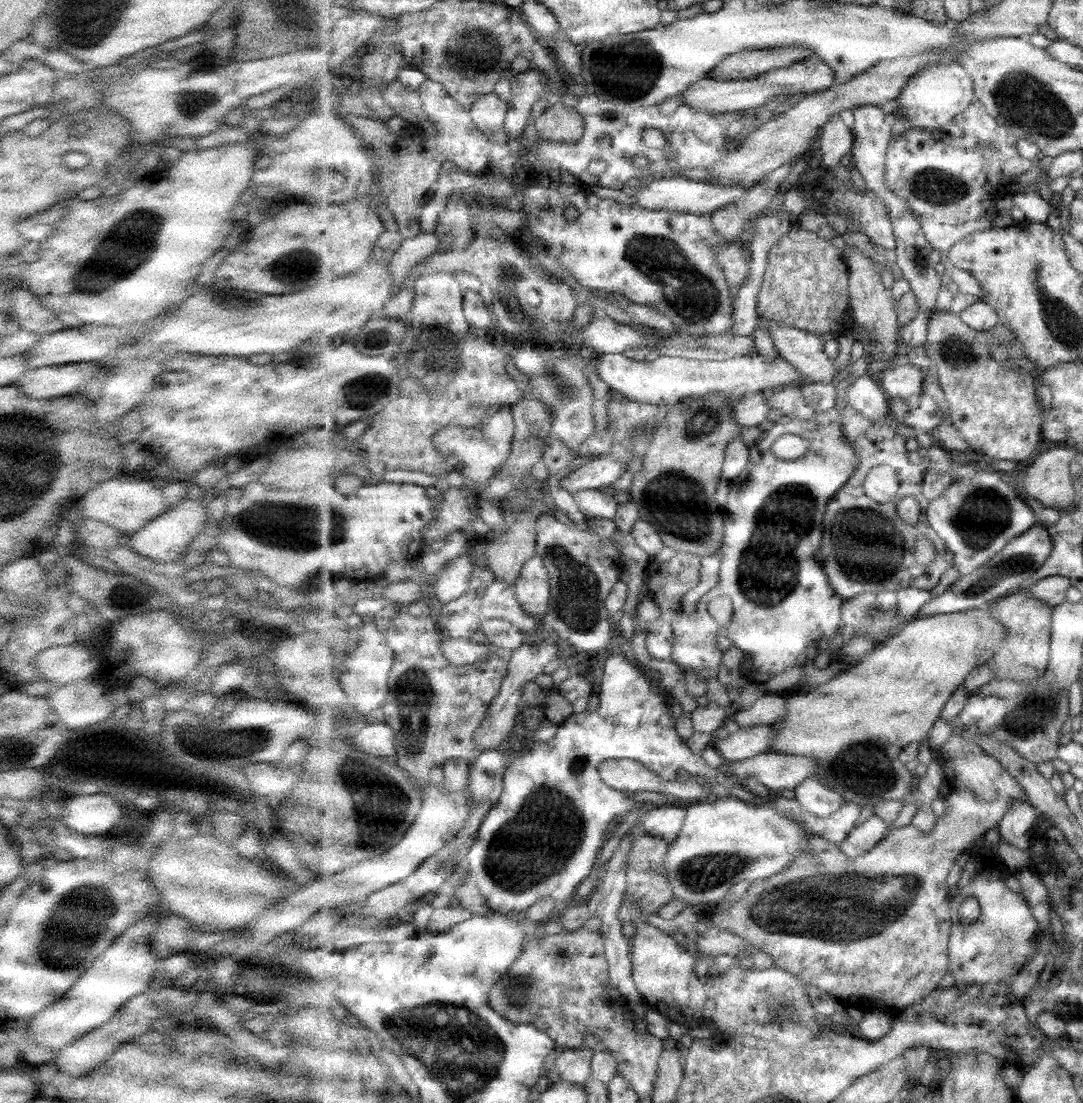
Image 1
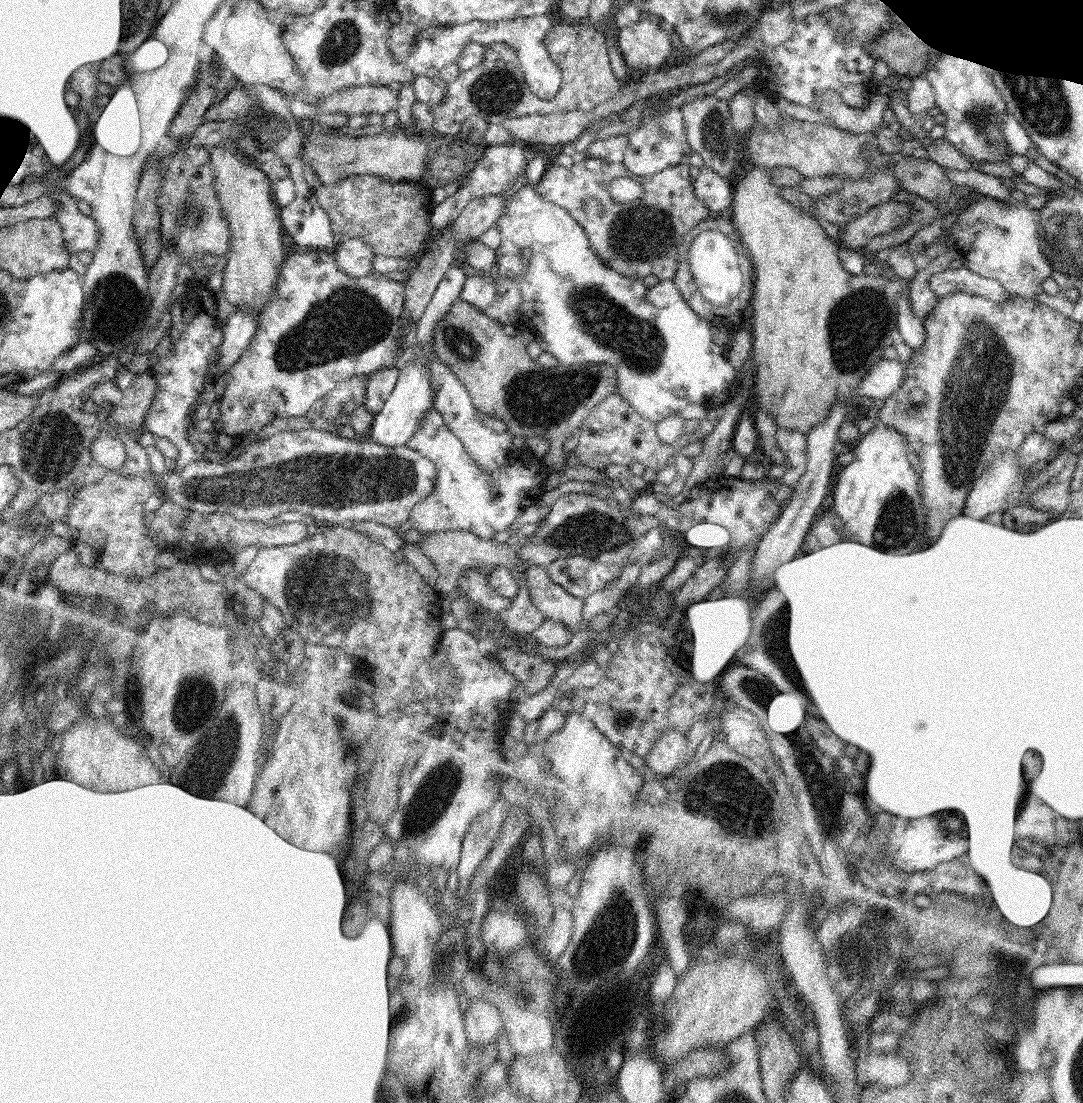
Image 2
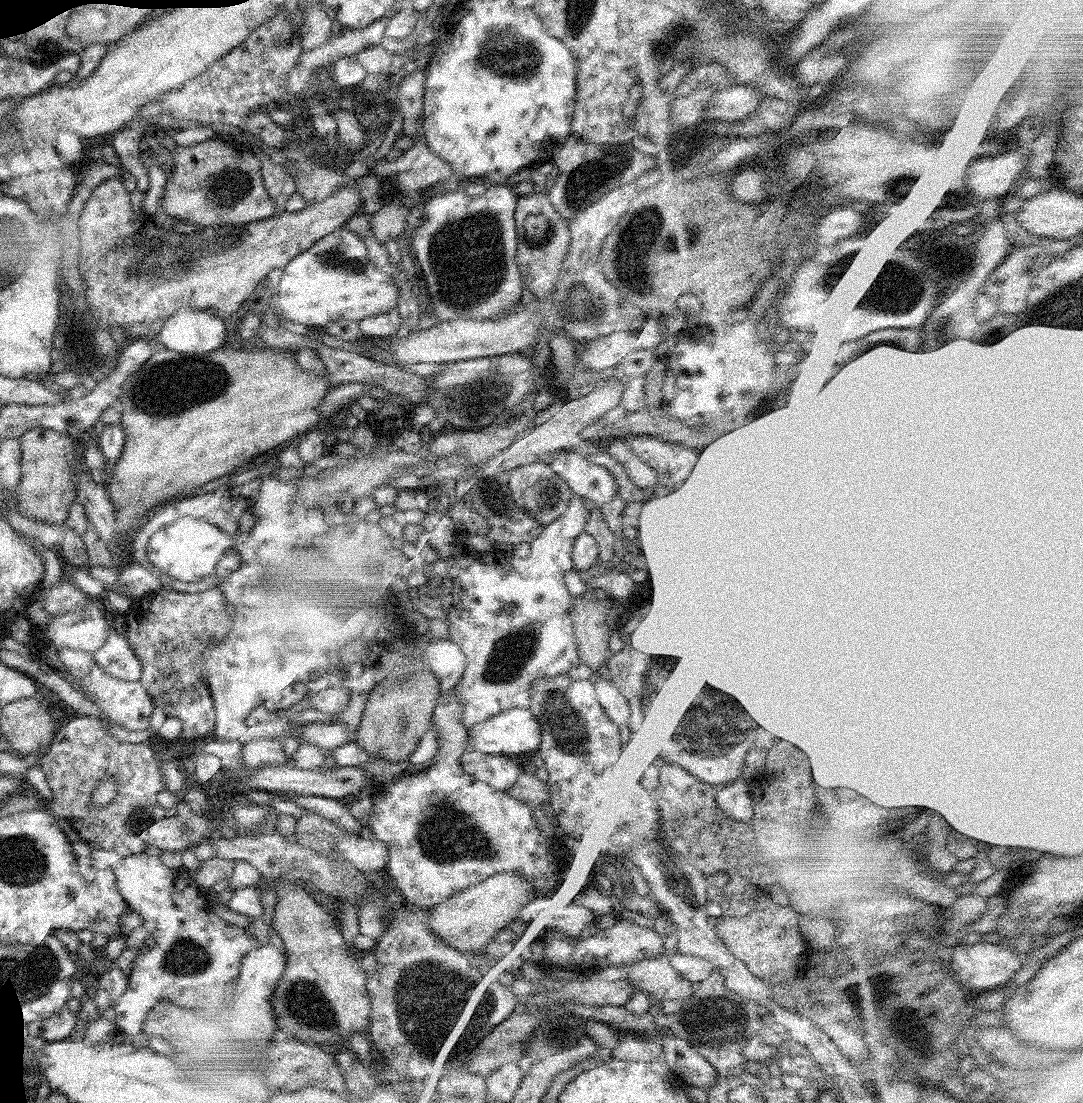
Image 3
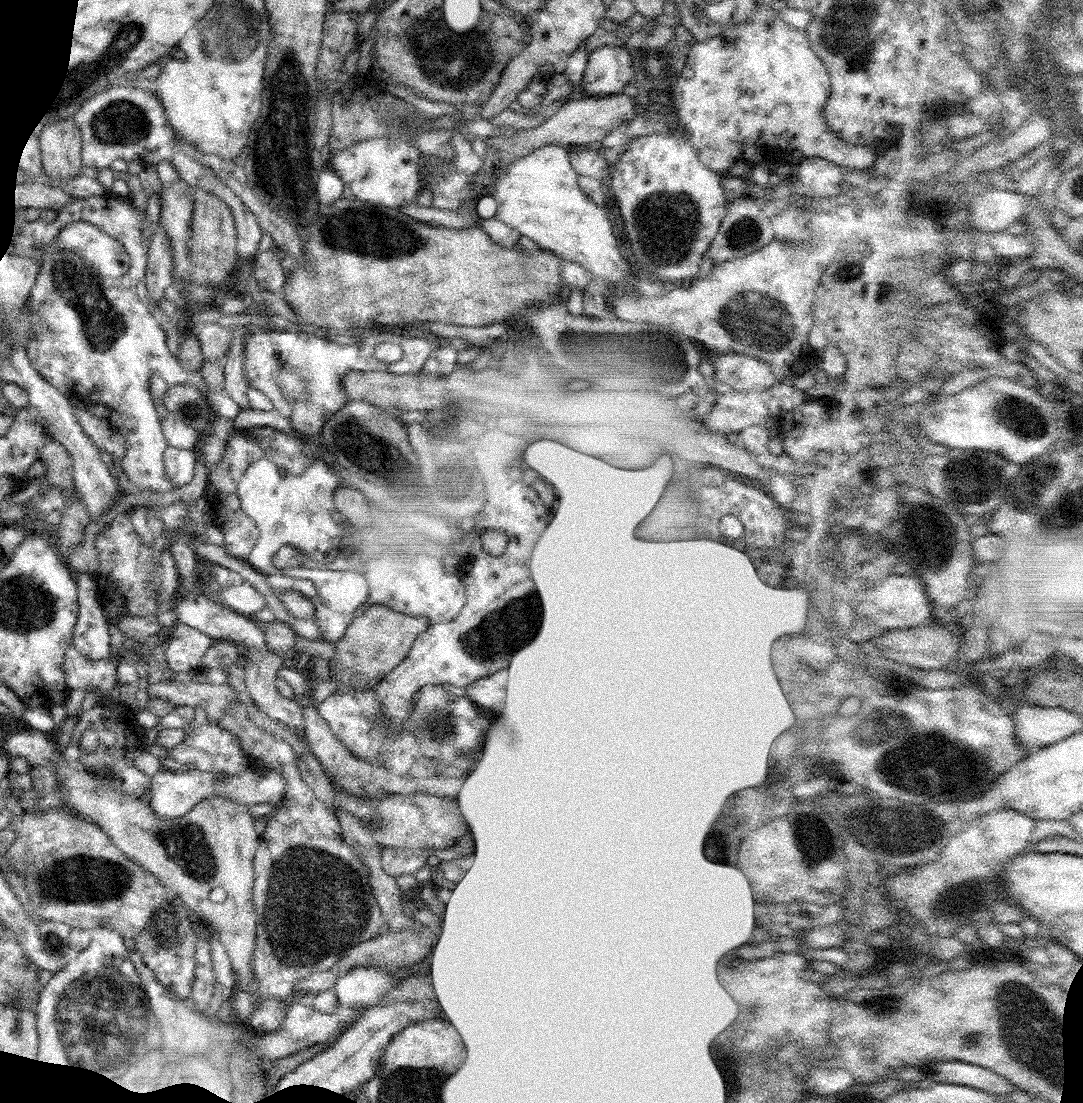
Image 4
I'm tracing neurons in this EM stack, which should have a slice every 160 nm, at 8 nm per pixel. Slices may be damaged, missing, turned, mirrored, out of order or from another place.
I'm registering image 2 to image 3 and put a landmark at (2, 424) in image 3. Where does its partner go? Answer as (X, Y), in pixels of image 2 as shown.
(912, 171)

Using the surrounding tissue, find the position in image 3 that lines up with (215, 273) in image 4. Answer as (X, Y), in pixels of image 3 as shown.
(67, 476)

